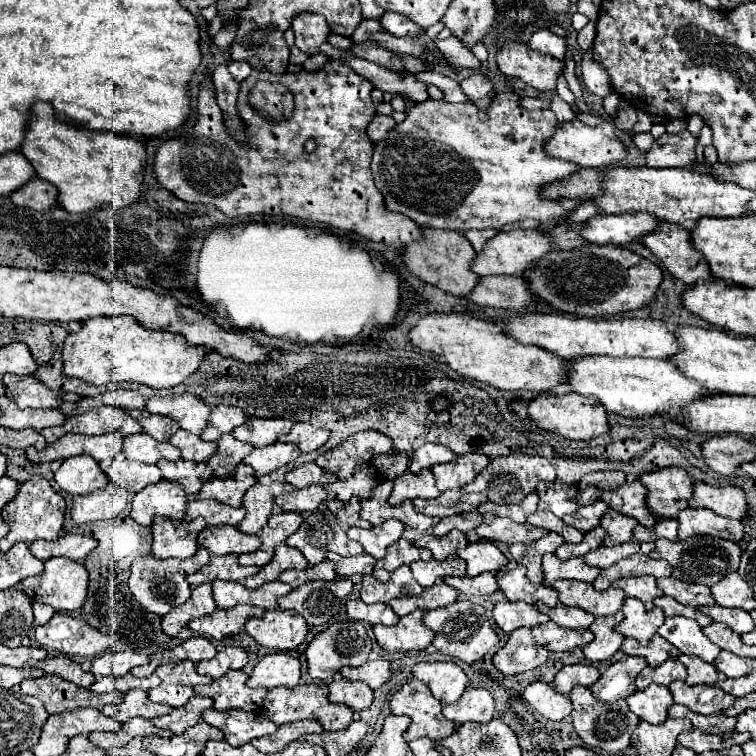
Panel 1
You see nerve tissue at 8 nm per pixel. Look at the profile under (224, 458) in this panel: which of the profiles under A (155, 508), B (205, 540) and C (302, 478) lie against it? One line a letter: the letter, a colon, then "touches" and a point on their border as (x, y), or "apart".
A: apart
B: apart
C: apart

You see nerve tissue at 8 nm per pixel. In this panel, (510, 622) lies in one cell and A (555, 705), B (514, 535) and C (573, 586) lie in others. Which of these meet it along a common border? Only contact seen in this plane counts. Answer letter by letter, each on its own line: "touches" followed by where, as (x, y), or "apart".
A: apart
B: apart
C: apart

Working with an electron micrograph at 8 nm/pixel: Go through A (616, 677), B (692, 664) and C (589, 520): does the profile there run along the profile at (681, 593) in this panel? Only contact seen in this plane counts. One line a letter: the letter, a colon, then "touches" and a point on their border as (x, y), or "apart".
A: apart
B: apart
C: apart

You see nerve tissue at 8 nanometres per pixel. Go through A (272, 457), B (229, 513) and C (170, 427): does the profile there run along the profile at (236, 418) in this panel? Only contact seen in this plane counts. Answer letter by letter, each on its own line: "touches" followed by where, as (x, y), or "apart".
A: apart
B: apart
C: apart

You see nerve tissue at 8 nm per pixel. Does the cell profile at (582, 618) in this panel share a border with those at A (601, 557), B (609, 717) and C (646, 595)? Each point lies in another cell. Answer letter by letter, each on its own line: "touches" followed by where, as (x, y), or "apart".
A: apart
B: apart
C: apart

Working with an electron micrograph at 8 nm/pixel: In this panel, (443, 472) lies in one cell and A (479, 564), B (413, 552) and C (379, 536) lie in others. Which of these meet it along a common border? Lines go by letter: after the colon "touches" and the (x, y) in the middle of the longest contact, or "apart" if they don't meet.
A: apart
B: apart
C: apart

